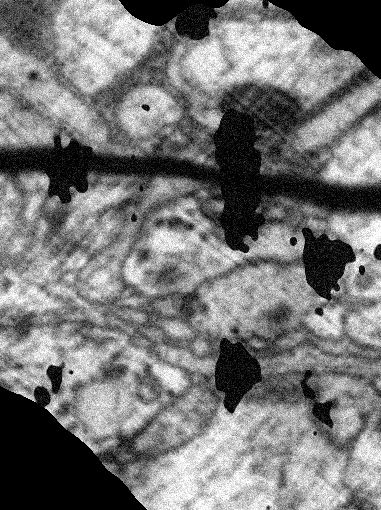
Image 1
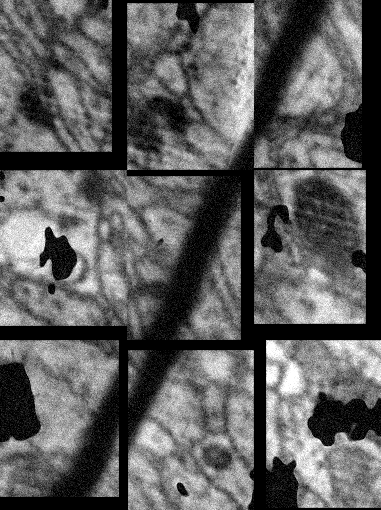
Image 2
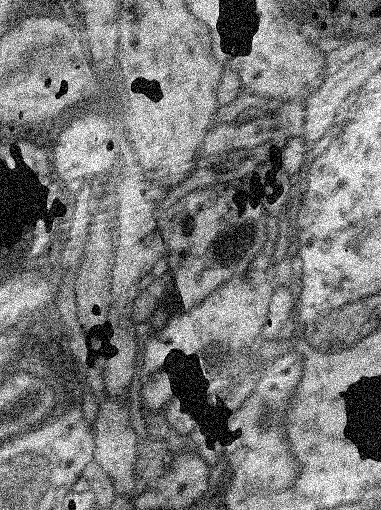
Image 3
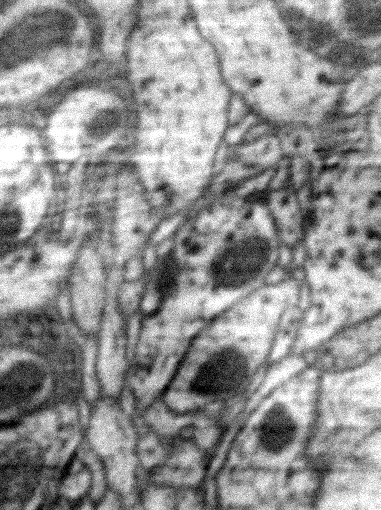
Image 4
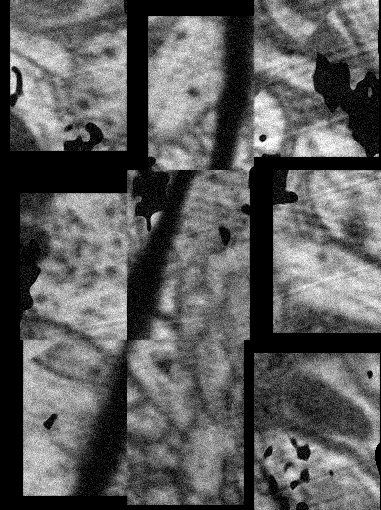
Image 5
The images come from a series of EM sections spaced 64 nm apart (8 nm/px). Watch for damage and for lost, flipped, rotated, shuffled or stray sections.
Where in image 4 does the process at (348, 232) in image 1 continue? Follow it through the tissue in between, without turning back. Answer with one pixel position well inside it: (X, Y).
(114, 439)

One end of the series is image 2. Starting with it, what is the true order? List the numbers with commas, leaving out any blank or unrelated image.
2, 1, 3, 4, 5

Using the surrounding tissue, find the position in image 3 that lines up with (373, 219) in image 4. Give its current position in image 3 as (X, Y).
(365, 201)

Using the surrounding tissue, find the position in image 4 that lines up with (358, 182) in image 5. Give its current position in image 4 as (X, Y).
(6, 180)

